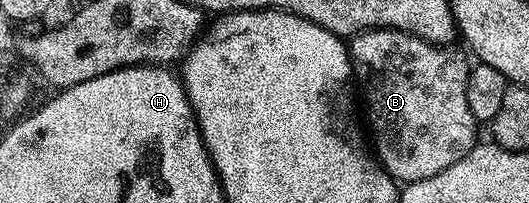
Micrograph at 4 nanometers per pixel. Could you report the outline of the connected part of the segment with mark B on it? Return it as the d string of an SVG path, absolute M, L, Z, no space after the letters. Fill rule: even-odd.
M365 30L350 39L351 73L358 93L359 90L363 93L363 106L371 125L369 138L373 143L373 153L396 183L429 180L429 176L445 172L449 164L457 164L457 160L477 144L477 123L473 112L469 112L469 100L465 97L465 84L469 84L472 63L467 62L468 55L462 49L451 49L455 48L436 46L400 30Z

